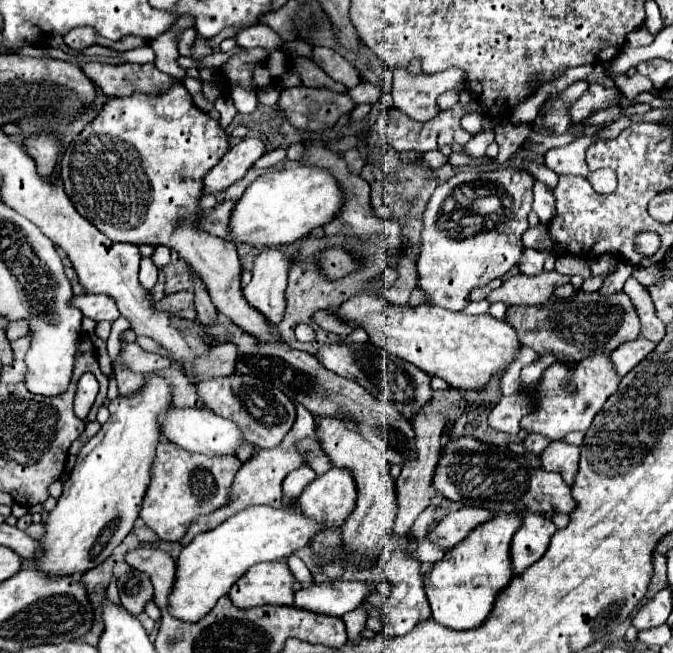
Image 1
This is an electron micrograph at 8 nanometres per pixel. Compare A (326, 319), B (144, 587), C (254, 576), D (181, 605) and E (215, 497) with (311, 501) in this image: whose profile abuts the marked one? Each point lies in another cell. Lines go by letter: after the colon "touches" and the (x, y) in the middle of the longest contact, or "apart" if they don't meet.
A: apart
B: apart
C: apart
D: touches (307, 516)
E: apart

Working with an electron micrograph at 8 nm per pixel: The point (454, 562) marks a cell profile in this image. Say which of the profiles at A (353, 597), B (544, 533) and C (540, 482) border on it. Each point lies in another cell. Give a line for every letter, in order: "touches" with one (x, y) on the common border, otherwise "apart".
A: apart
B: touches (511, 542)
C: touches (510, 511)

